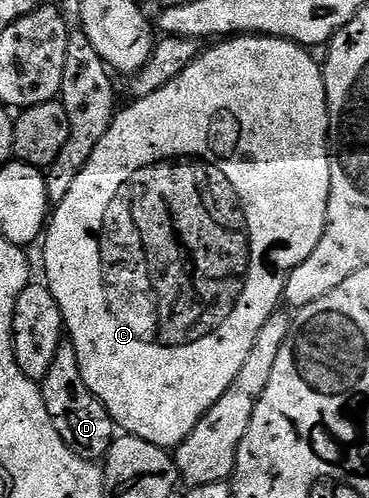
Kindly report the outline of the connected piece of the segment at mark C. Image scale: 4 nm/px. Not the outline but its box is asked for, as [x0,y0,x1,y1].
[42,34,330,450]

